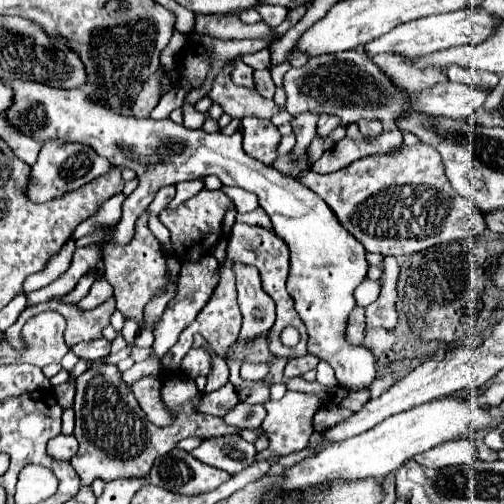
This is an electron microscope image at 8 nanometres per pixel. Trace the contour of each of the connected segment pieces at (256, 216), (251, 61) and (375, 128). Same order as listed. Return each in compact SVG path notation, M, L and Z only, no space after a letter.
M257 208L257 210L249 212L249 214L237 214L235 221L250 225L267 226L269 230L273 230L273 228L271 228L273 224L271 224L271 220L269 220L269 216L265 214L263 208Z
M263 49L253 54L242 55L240 58L254 70L264 70L269 66L270 52L268 49Z
M359 122L359 130L365 138L373 138L383 132L383 126L381 126L381 122Z

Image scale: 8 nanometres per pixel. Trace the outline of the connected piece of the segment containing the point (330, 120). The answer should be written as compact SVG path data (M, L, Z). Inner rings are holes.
M321 116L319 118L319 122L317 122L317 136L321 136L321 138L329 138L329 134L339 126L341 122L337 122L337 118L333 118L333 116Z

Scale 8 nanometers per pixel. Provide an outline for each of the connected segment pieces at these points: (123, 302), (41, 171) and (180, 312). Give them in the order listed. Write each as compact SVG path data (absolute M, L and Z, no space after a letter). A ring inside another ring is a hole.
M147 212L135 224L135 238L127 246L109 244L105 258L105 276L115 290L117 310L125 318L133 318L143 324L143 306L157 294L157 288L165 288L165 258L161 252L161 244L147 228Z
M45 142L37 162L31 166L31 176L29 176L29 186L27 186L27 198L31 202L47 202L53 198L59 198L71 190L77 190L79 186L95 180L97 176L105 174L111 168L105 158L99 154L93 154L93 150L81 146L81 144L69 144L61 146L59 142Z
M205 256L201 262L185 262L181 266L181 272L179 272L179 290L177 290L177 296L171 300L171 304L167 306L167 310L163 312L161 320L157 322L153 334L155 334L155 344L153 344L153 352L155 352L155 358L161 358L167 350L171 350L171 346L177 342L179 334L195 320L195 316L201 312L201 308L209 302L211 294L213 294L213 288L219 284L219 276L217 276L217 260L215 256Z

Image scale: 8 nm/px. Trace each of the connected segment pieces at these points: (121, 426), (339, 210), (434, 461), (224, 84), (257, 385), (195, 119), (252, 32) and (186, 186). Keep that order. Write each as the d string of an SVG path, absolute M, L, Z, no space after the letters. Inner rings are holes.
M97 362L77 378L77 394L75 394L75 438L79 442L77 454L71 458L71 466L77 470L81 484L87 486L95 478L103 478L105 482L127 478L127 476L147 476L153 460L163 456L175 448L175 444L189 436L213 438L225 434L241 434L241 428L229 426L223 418L197 414L191 410L201 400L199 390L187 374L175 376L167 382L163 404L177 416L175 422L167 428L159 428L145 420L145 412L139 408L131 388L123 382L121 372L115 364Z
M423 142L405 146L401 154L363 158L333 174L309 172L301 178L301 184L329 202L331 210L339 216L339 222L359 242L367 242L367 250L375 250L383 256L415 254L435 244L477 236L487 228L479 206L473 200L461 198L451 188L439 152ZM421 214L425 214L423 226L419 224Z
M467 438L451 440L451 444L439 444L431 450L425 450L425 454L417 454L417 462L425 468L447 468L447 466L459 466L469 464L477 456L477 450L471 446Z
M229 60L221 72L215 76L211 90L205 94L213 104L219 104L225 114L233 118L245 118L245 116L263 116L271 118L281 108L273 104L273 100L265 100L257 94L257 90L245 90L241 86L235 86L231 82L231 70L233 70L233 60Z
M229 362L227 366L231 370L231 382L237 386L237 392L241 394L241 400L249 404L265 404L269 400L269 388L263 382L245 382L239 376L239 362Z
M185 104L183 106L183 122L183 125L187 128L201 128L203 122L205 122L205 114L201 114L193 106Z
M197 14L193 24L193 34L211 36L217 40L243 40L243 38L263 38L271 32L265 22L247 26L235 14Z
M195 178L195 180L189 180L189 182L177 184L177 194L175 194L175 198L167 204L167 210L173 210L173 208L181 206L181 204L187 202L193 194L197 194L201 188L203 188L203 178L199 178L199 180Z

